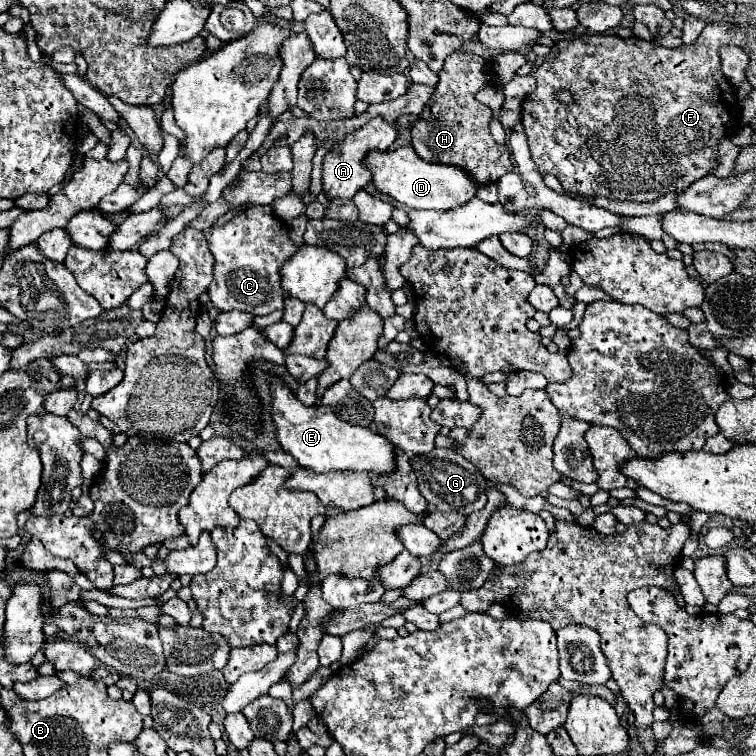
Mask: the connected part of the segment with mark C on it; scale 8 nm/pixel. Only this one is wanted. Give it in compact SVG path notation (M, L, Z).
M250 206L222 228L204 232L208 248L214 256L214 280L208 286L208 296L218 310L240 310L252 316L266 316L284 308L278 268L294 256L298 246L292 242L288 228L274 216L270 206Z

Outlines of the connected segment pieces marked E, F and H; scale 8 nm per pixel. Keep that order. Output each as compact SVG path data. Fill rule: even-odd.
M272 378L272 396L278 442L288 454L296 458L302 468L310 468L314 472L338 470L356 474L392 474L396 470L396 446L386 436L364 426L342 422L330 408L300 404L294 392L290 392L290 388L278 378Z
M710 22L692 46L674 50L654 40L648 42L636 36L620 38L610 34L584 34L556 42L558 54L534 70L538 86L522 100L520 112L530 154L540 174L554 174L566 194L584 200L612 198L654 202L668 192L686 190L692 182L710 174L716 166L716 146L720 138L728 136L738 122L740 106L720 70L718 50L722 44L740 46L744 38L746 36L734 24ZM558 90L570 90L574 94L574 104L566 106L558 102Z
M456 52L456 54L450 54L448 60L444 62L442 70L438 72L438 86L430 98L430 102L424 106L424 112L422 112L422 118L412 126L412 146L416 150L416 154L426 160L426 162L434 162L434 164L448 164L448 166L458 166L462 168L474 182L486 186L486 184L492 184L496 182L502 174L506 172L512 172L514 166L510 162L510 152L508 152L508 146L504 144L496 144L490 136L490 120L492 120L492 110L484 104L480 104L476 100L476 92L484 88L484 82L486 82L486 76L484 76L484 66L486 66L486 60L476 56L473 53Z

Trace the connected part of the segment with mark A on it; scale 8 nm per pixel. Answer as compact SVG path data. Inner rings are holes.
M380 118L370 120L360 130L348 134L322 160L322 192L328 198L350 200L358 190L362 190L372 180L372 174L368 172L368 168L364 168L364 156L366 156L366 152L368 150L388 150L390 144L396 140L396 136L398 136L396 124L384 124L384 120L380 120Z

